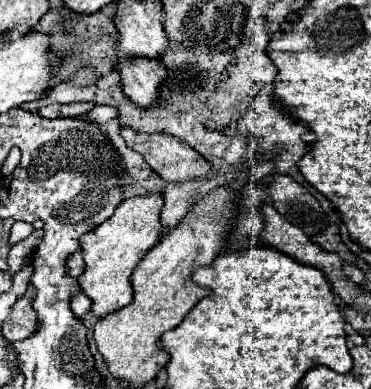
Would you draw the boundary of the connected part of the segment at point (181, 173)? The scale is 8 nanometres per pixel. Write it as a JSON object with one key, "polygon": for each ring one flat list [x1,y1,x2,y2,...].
{"polygon":[[125,127,121,131,121,137,125,139,127,147,141,153,143,159,147,161,147,165,169,183,185,183,185,181,193,181,193,179,203,179,213,169,195,149,191,149,187,143,183,143,171,135,159,135,159,133,143,135,143,133,137,133,137,131,131,131,129,127]]}

